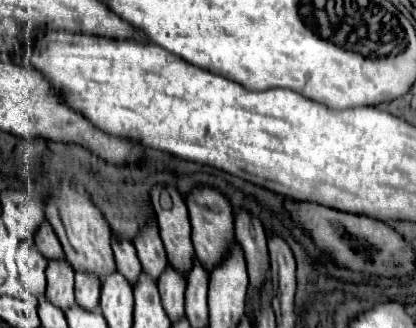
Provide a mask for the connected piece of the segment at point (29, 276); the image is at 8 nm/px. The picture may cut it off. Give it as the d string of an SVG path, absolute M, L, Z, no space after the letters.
M21 246L21 250L25 250L25 262L17 262L19 274L21 274L21 284L25 290L29 290L31 294L39 296L45 292L45 264L47 260L29 246Z

